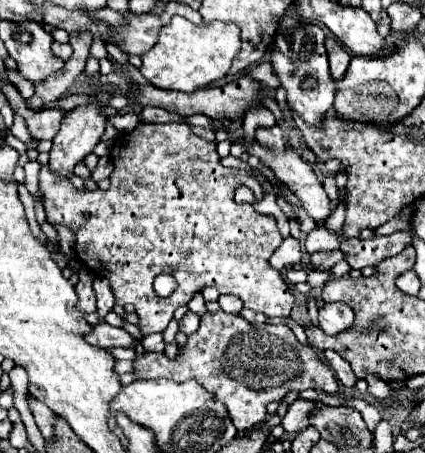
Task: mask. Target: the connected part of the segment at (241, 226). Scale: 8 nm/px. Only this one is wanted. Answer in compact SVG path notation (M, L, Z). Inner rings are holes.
M140 123L134 131L130 133L122 133L118 135L118 139L114 141L114 147L112 147L112 153L110 153L110 159L112 159L112 165L114 165L114 171L110 175L110 189L102 191L102 189L96 189L96 191L76 191L72 187L72 183L66 179L60 179L56 177L48 165L42 165L42 171L40 171L40 191L44 193L44 209L46 209L46 217L48 217L48 223L62 223L66 225L68 229L72 229L76 233L76 255L80 257L80 261L84 261L90 269L94 271L102 271L104 275L108 275L108 281L110 281L110 287L112 287L112 293L116 297L116 303L118 305L126 305L126 303L132 303L136 307L136 315L138 315L138 327L142 331L142 335L150 335L150 333L158 333L158 331L164 331L170 323L170 319L174 317L174 311L180 307L180 305L186 305L194 293L202 291L206 285L212 285L216 287L220 293L234 293L238 295L242 301L244 301L244 307L248 309L254 309L254 311L260 311L264 313L266 317L288 317L290 311L292 311L292 305L294 305L294 297L292 293L288 291L282 275L272 269L268 265L268 257L272 257L272 253L280 247L282 243L282 237L278 233L278 227L276 227L276 219L270 217L270 215L260 215L254 211L254 207L250 203L244 203L244 205L238 205L234 201L234 191L238 185L246 185L252 189L254 193L254 199L256 201L262 201L266 191L262 189L262 185L258 183L258 177L252 173L252 171L246 171L246 169L226 169L218 163L218 153L216 153L216 143L210 143L198 135L192 133L190 125L184 125L184 123ZM158 273L170 273L176 277L178 281L178 289L170 295L170 297L158 297L154 293L154 287L152 287L152 281Z

